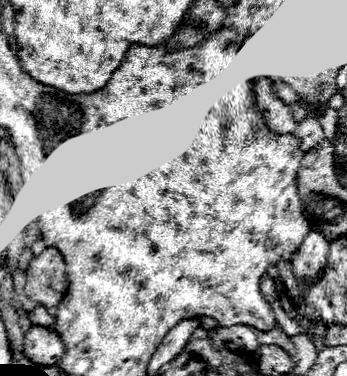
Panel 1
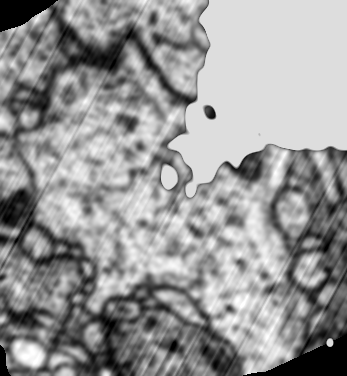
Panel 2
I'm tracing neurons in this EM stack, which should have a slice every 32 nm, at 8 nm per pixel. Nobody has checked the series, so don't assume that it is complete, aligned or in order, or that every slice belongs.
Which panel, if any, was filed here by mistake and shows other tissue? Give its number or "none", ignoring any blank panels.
none

